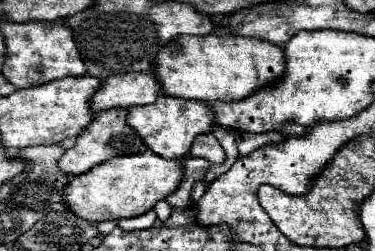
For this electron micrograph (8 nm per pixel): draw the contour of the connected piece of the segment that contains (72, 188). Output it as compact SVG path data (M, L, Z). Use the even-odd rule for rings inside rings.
M146 150L142 154L110 158L90 168L86 174L70 178L62 192L62 202L70 212L92 224L104 220L134 218L152 210L158 200L164 200L172 190L176 190L180 180L182 160L166 160L152 150Z

